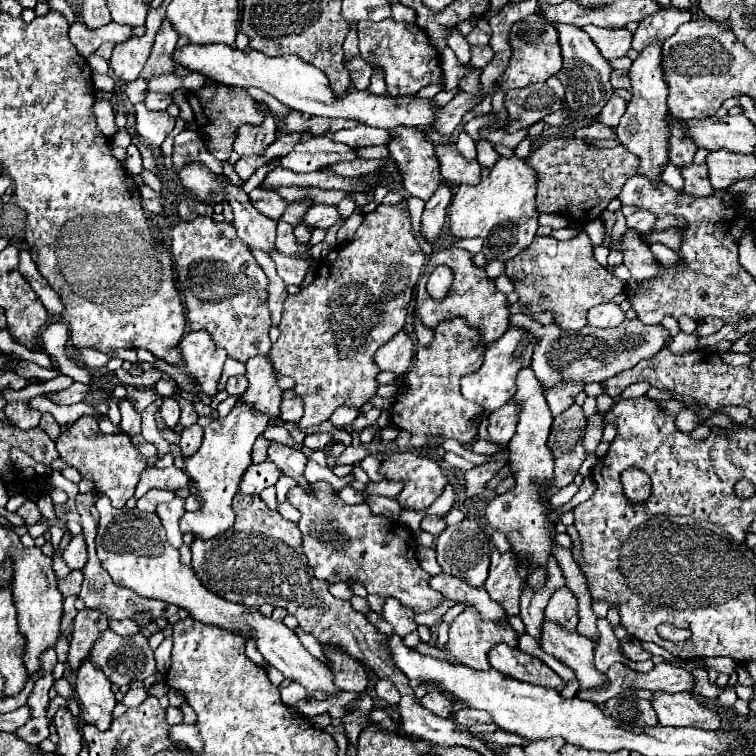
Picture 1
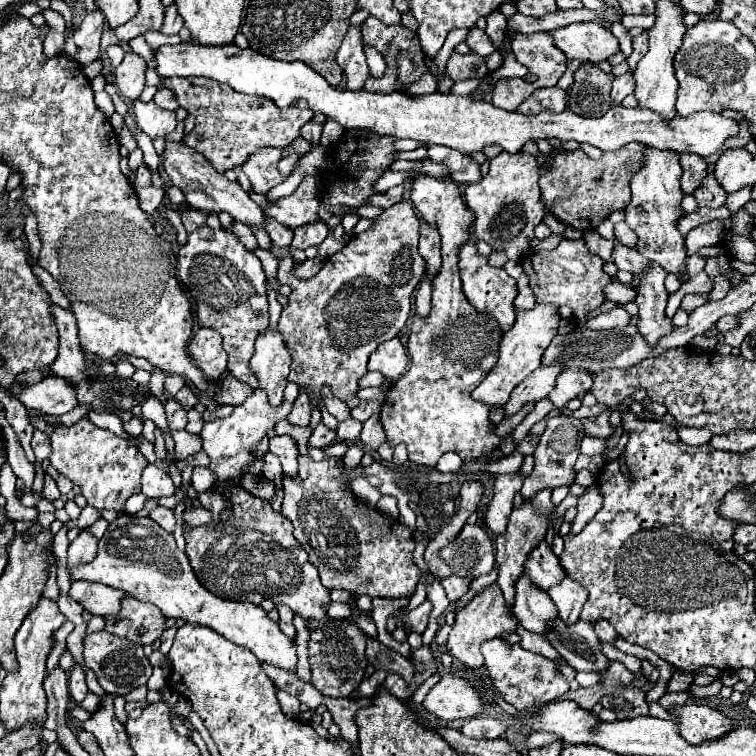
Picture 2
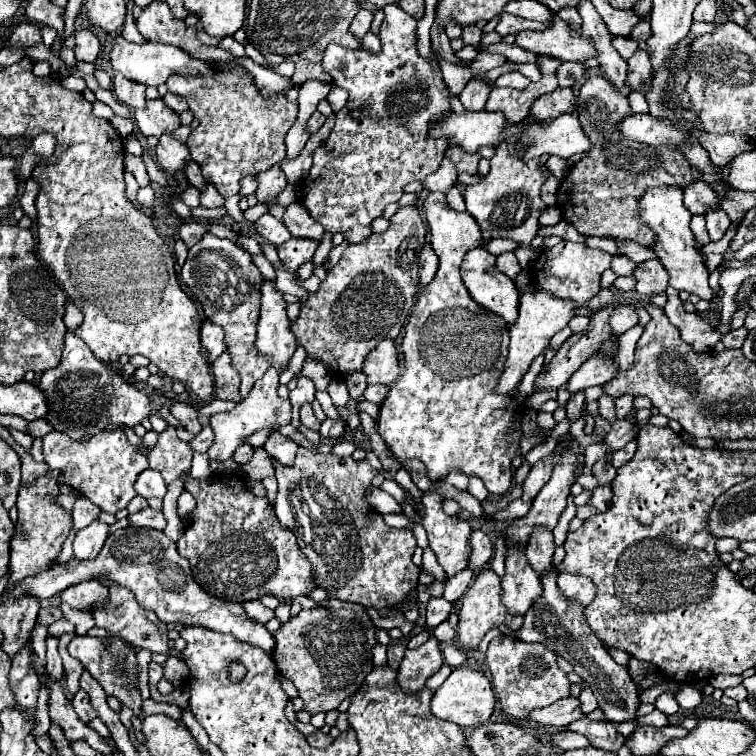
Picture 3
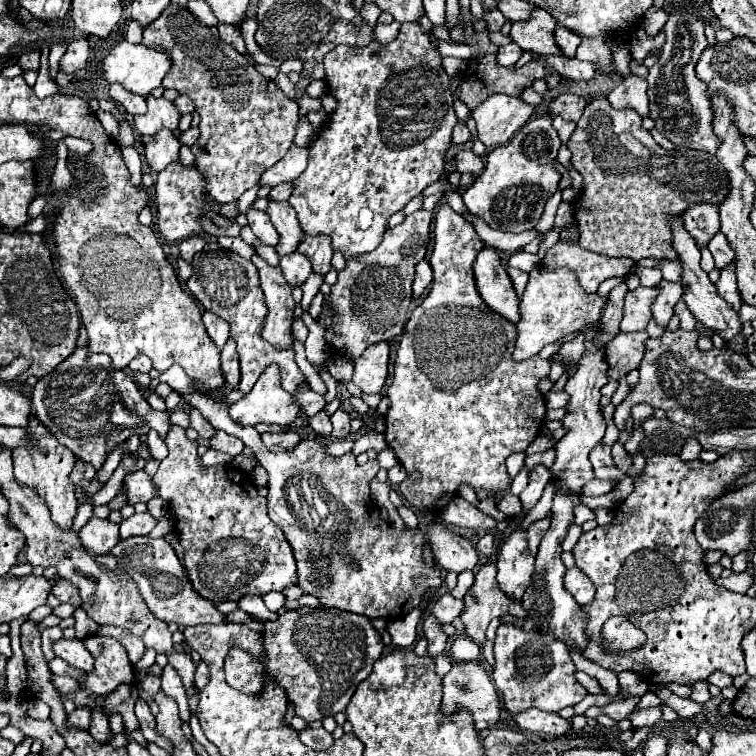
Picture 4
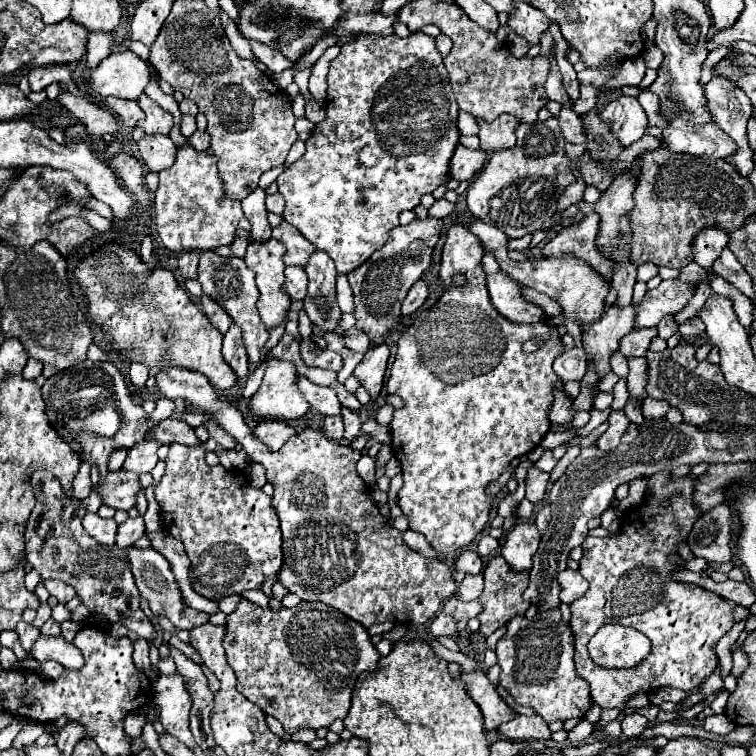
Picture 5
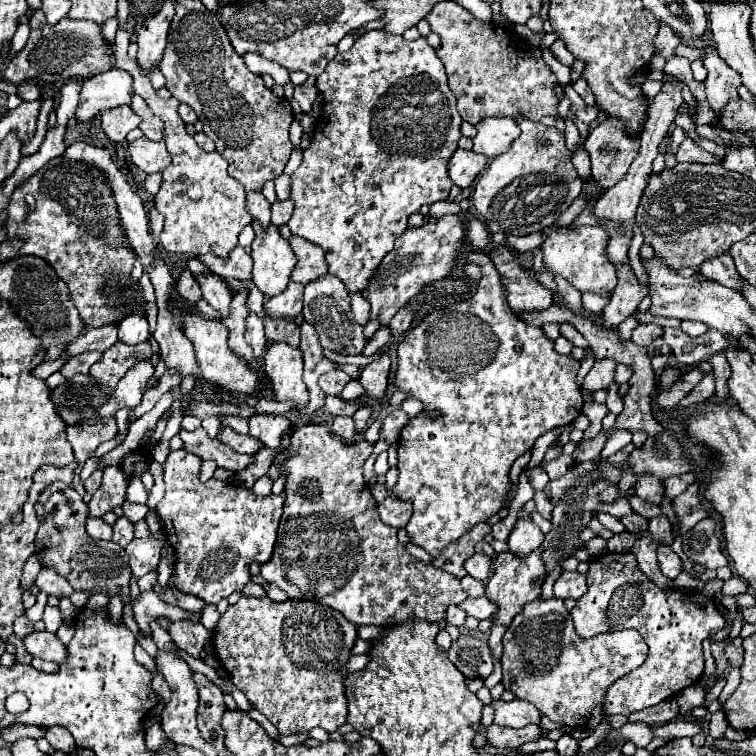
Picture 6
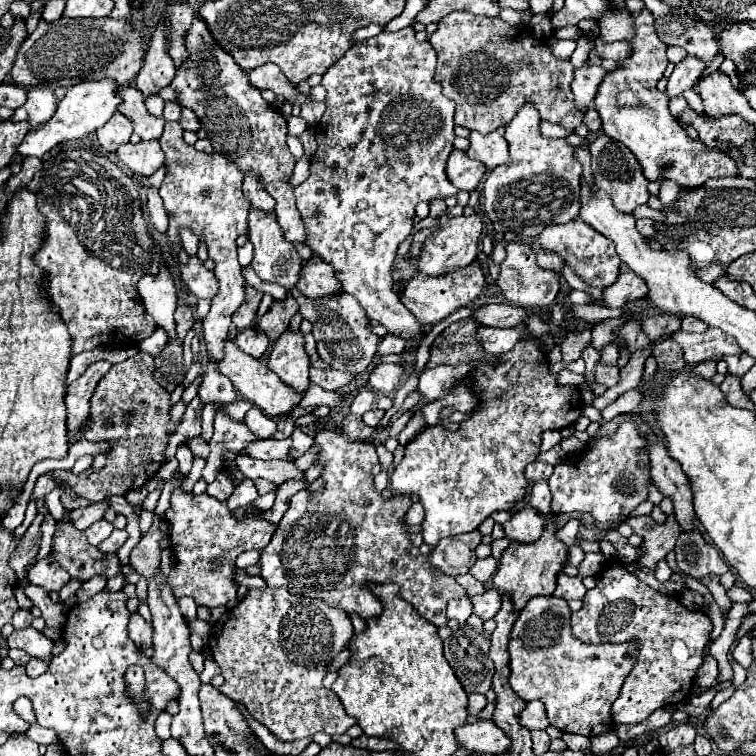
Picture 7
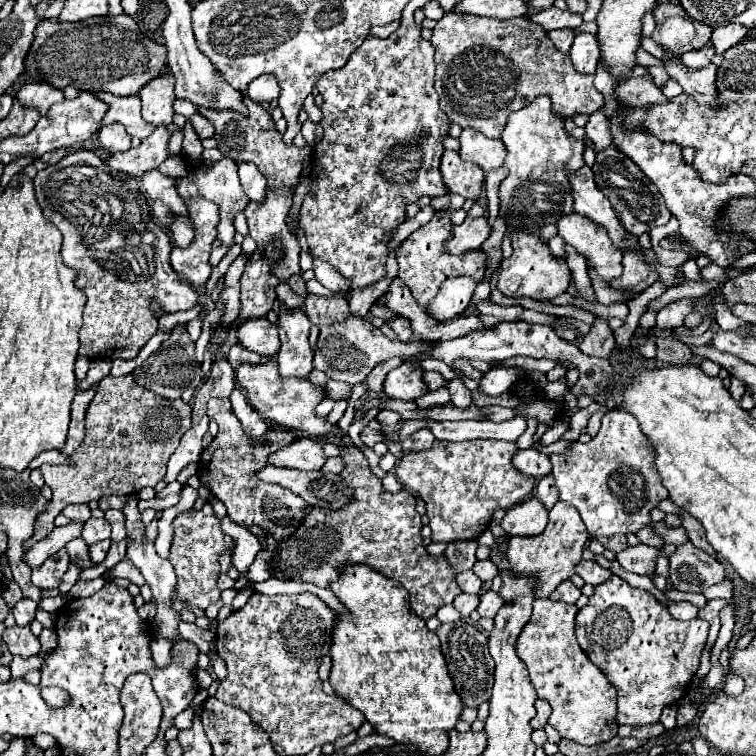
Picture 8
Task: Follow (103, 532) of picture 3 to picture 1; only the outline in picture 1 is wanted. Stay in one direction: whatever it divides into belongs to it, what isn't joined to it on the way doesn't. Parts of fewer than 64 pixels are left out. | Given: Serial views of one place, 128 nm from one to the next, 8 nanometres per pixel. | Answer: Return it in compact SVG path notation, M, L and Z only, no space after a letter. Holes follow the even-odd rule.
M78 534L72 538L72 542L64 548L62 552L64 562L68 564L70 570L82 570L86 560L88 560L88 552L86 552L86 540L84 534Z

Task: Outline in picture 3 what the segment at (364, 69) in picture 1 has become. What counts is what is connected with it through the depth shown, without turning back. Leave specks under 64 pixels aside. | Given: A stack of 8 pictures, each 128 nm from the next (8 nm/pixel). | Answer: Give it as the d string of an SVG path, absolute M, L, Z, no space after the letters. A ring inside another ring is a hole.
M358 12L352 26L350 26L350 32L358 38L362 38L368 30L370 30L370 24L372 24L372 12ZM334 86L327 96L327 101L331 105L334 113L340 111L348 102L348 91L340 87Z

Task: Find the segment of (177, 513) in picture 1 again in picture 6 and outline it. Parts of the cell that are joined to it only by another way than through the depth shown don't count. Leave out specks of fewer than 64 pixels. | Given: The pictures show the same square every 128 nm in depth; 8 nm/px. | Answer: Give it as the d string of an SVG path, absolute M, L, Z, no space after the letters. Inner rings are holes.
M126 516L118 518L118 522L114 524L112 540L124 548L128 542L132 542L132 538L134 538L134 524Z

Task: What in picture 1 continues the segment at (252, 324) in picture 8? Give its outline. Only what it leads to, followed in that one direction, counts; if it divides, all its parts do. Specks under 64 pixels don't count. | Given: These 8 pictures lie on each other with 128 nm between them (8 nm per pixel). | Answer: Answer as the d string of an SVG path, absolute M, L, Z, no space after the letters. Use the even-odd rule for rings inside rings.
M314 204L308 210L308 214L304 216L304 224L310 230L314 230L314 228L330 228L338 220L340 220L338 208L336 206L328 206L328 204Z

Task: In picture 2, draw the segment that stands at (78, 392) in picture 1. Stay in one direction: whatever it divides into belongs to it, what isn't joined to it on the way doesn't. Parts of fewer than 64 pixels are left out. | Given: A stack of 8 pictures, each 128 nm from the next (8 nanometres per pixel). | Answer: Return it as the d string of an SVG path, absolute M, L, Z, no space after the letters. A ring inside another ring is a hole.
M46 376L42 382L32 386L14 382L10 388L10 396L20 400L26 410L38 410L48 416L62 416L78 404L74 388L56 376Z

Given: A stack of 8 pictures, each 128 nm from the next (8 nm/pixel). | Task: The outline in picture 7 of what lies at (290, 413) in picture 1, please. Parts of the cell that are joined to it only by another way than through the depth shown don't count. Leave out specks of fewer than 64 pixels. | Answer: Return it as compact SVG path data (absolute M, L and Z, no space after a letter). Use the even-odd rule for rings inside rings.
M350 414L350 416L344 420L342 430L344 430L344 434L346 434L350 440L360 440L360 442L362 442L364 438L370 438L370 436L374 434L374 428L366 426L366 424L362 422L362 418L356 416L356 414Z

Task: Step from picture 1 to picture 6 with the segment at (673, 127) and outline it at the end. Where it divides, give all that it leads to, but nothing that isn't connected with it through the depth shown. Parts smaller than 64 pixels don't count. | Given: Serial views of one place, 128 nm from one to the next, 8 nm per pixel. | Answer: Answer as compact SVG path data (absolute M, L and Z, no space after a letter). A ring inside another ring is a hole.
M722 254L722 256L706 260L700 266L700 274L708 280L714 280L714 282L726 286L726 288L732 288L732 290L738 290L738 292L742 290L742 278L736 272L734 260L732 260L730 254Z

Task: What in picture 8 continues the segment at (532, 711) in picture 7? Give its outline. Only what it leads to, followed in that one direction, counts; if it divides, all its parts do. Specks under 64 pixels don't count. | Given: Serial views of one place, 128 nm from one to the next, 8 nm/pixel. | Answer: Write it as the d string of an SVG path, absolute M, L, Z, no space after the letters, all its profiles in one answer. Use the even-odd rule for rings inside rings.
M540 698L536 700L534 706L536 706L536 716L532 718L530 724L532 724L532 728L544 728L544 724L546 724L548 718L550 718L550 710L552 710L552 708L550 708L550 704L548 704L546 700L540 700Z

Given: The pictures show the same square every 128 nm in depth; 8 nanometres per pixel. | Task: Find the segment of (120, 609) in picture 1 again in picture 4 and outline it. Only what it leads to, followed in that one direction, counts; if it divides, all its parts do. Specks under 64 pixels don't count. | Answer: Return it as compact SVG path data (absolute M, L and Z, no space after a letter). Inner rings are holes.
M58 580L58 582L52 586L50 592L52 592L60 602L70 602L70 604L74 604L74 606L80 606L80 604L82 604L82 598L80 598L80 594L78 594L78 588L76 588L74 584L66 582L66 580Z

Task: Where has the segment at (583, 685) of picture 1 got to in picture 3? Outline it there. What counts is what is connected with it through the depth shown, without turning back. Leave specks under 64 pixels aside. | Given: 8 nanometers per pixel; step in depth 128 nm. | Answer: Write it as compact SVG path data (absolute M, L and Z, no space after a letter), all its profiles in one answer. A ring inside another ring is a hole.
M514 542L506 554L506 574L502 576L502 604L510 614L524 614L542 594L540 576L530 570L524 548Z

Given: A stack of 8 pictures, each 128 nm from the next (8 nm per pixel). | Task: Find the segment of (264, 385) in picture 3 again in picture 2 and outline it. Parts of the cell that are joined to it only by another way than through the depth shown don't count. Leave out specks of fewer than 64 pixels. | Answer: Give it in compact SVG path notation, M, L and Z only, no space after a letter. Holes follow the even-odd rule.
M288 384L284 390L284 400L280 406L272 407L263 389L256 389L252 396L234 408L234 412L228 418L216 418L204 424L202 428L202 440L204 440L204 452L210 456L210 470L218 474L218 484L220 486L234 486L240 482L244 466L254 462L250 450L256 446L268 430L276 426L276 422L284 420L286 414L290 414L294 400L298 398L298 386Z

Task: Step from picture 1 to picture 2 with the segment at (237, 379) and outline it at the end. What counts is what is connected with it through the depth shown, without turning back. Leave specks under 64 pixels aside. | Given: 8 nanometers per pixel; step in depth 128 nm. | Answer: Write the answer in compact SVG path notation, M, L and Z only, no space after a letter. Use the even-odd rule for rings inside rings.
M224 378L224 380L222 380L222 392L216 396L216 402L218 402L218 404L238 406L238 404L242 404L252 392L254 392L254 390L252 390L248 384L240 382L240 380L236 380L236 378Z

